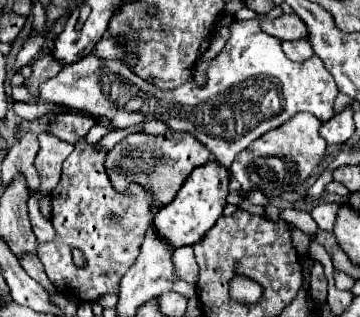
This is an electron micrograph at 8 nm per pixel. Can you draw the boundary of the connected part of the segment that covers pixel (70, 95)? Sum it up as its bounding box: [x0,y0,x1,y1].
[39,20,337,168]

